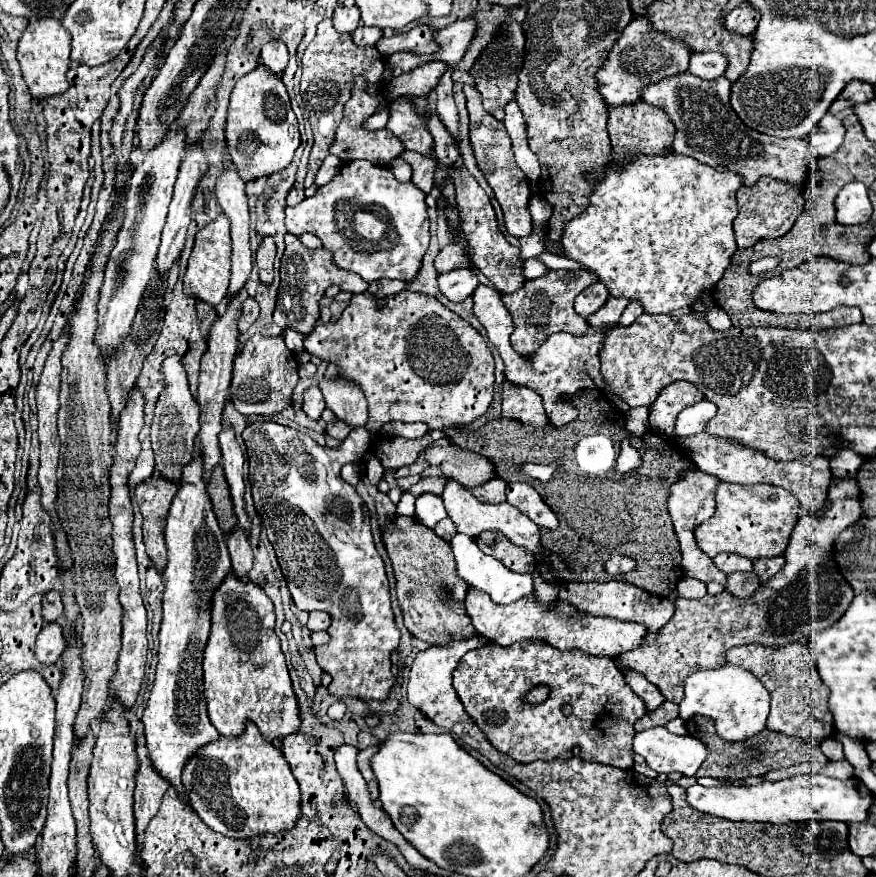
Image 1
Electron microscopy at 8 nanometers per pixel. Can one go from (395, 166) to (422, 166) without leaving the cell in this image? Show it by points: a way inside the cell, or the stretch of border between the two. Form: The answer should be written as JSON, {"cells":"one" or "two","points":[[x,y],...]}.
{"cells":"two","points":[[402,156],[403,160],[405,162],[408,162],[410,164],[410,167],[412,168],[411,181]]}

